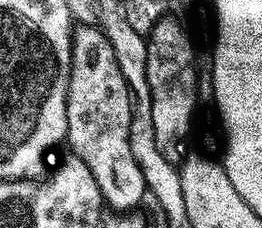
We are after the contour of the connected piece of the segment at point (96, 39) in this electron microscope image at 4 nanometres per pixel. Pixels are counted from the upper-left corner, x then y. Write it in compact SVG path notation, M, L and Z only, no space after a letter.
M80 24L75 27L74 35L72 38L72 72L70 74L70 84L68 85L68 103L66 104L66 120L68 121L68 132L66 135L67 145L72 145L71 153L75 157L82 160L82 164L86 164L86 168L90 170L94 176L94 180L105 203L109 207L112 206L116 210L128 210L124 212L132 212L132 209L139 207L146 193L144 187L144 178L146 182L146 170L144 172L141 159L134 156L134 152L130 152L130 116L134 113L134 99L130 96L128 85L126 84L126 76L122 76L122 68L118 68L118 60L114 60L114 48L110 48L110 40L106 40L104 31L96 24Z

